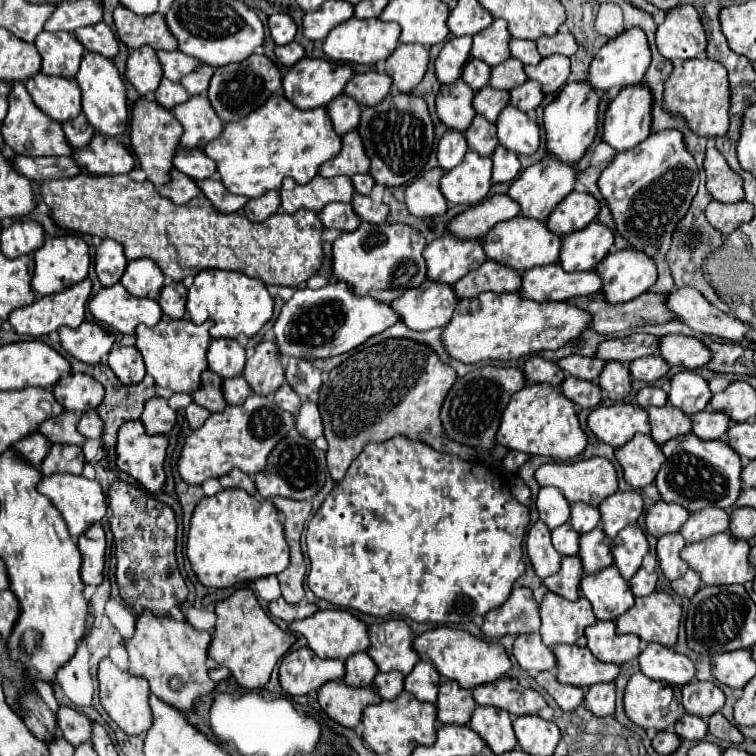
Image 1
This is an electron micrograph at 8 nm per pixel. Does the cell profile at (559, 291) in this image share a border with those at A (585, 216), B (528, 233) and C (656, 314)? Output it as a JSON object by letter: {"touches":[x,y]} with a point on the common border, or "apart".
{"A":"apart","B":{"touches":[539,265]},"C":{"touches":[583,295]}}

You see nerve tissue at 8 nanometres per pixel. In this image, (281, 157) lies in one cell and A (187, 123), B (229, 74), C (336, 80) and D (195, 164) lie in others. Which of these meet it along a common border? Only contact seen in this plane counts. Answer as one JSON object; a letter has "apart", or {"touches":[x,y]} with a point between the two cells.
{"A":{"touches":[214,137]},"B":{"touches":[254,109]},"C":{"touches":[298,107]},"D":{"touches":[211,159]}}

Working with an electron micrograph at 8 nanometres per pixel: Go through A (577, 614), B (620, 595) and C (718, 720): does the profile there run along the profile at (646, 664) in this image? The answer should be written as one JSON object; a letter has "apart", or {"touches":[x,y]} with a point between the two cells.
{"A":"apart","B":"apart","C":"apart"}

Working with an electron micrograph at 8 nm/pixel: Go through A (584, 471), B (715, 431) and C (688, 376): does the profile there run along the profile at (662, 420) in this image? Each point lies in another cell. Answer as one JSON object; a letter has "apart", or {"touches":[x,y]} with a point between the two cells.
{"A":"apart","B":{"touches":[691,424]},"C":{"touches":[679,409]}}

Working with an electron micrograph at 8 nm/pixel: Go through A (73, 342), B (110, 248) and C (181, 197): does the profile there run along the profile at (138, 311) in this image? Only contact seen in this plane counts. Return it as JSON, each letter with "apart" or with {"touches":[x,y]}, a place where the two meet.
{"A":{"touches":[103,325]},"B":{"touches":[111,285]},"C":"apart"}

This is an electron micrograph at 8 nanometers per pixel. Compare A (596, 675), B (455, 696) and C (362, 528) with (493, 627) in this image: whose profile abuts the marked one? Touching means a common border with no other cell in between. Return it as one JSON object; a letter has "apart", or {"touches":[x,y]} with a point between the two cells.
{"A":"apart","B":"apart","C":{"touches":[501,604]}}

